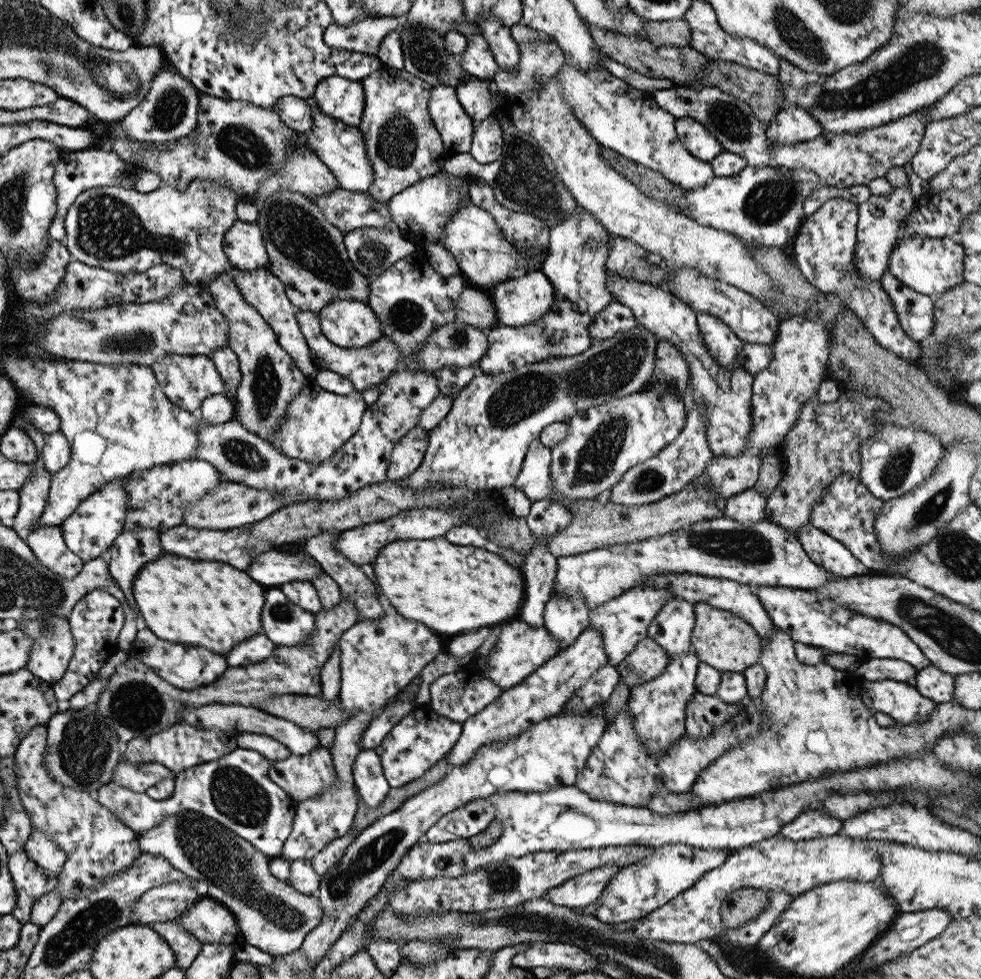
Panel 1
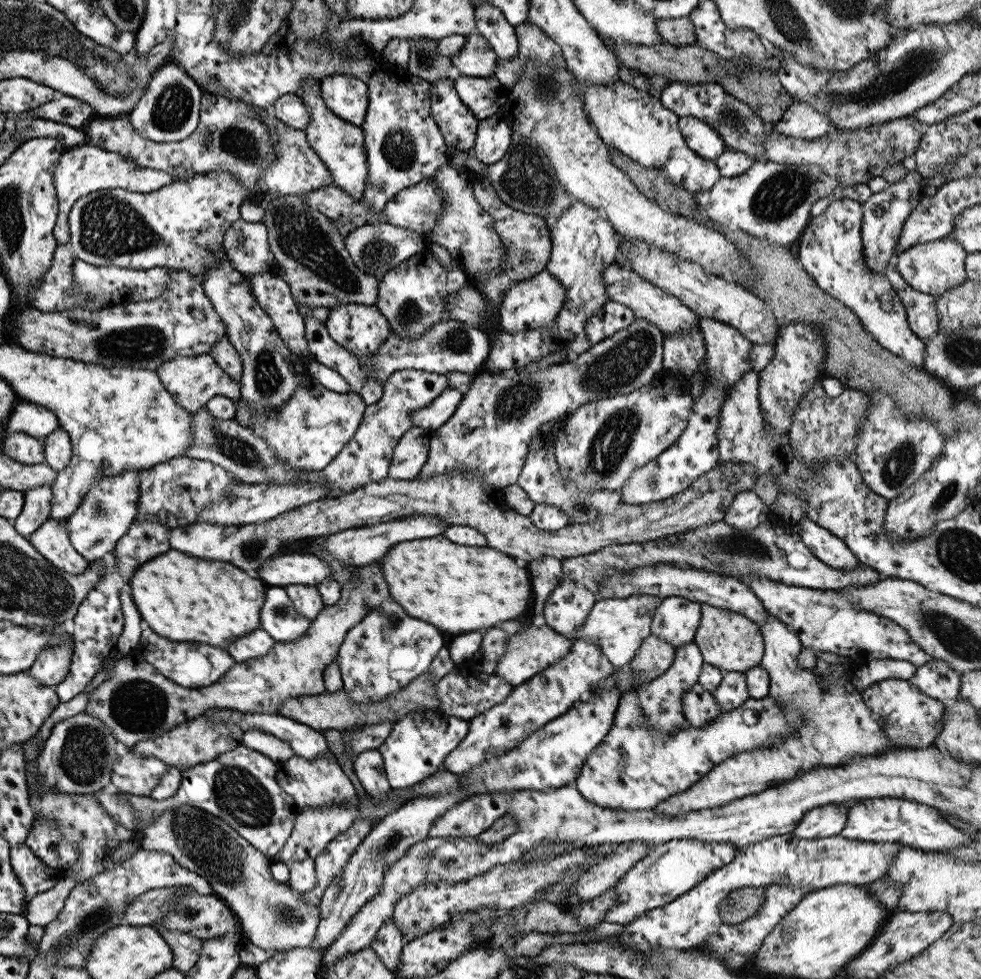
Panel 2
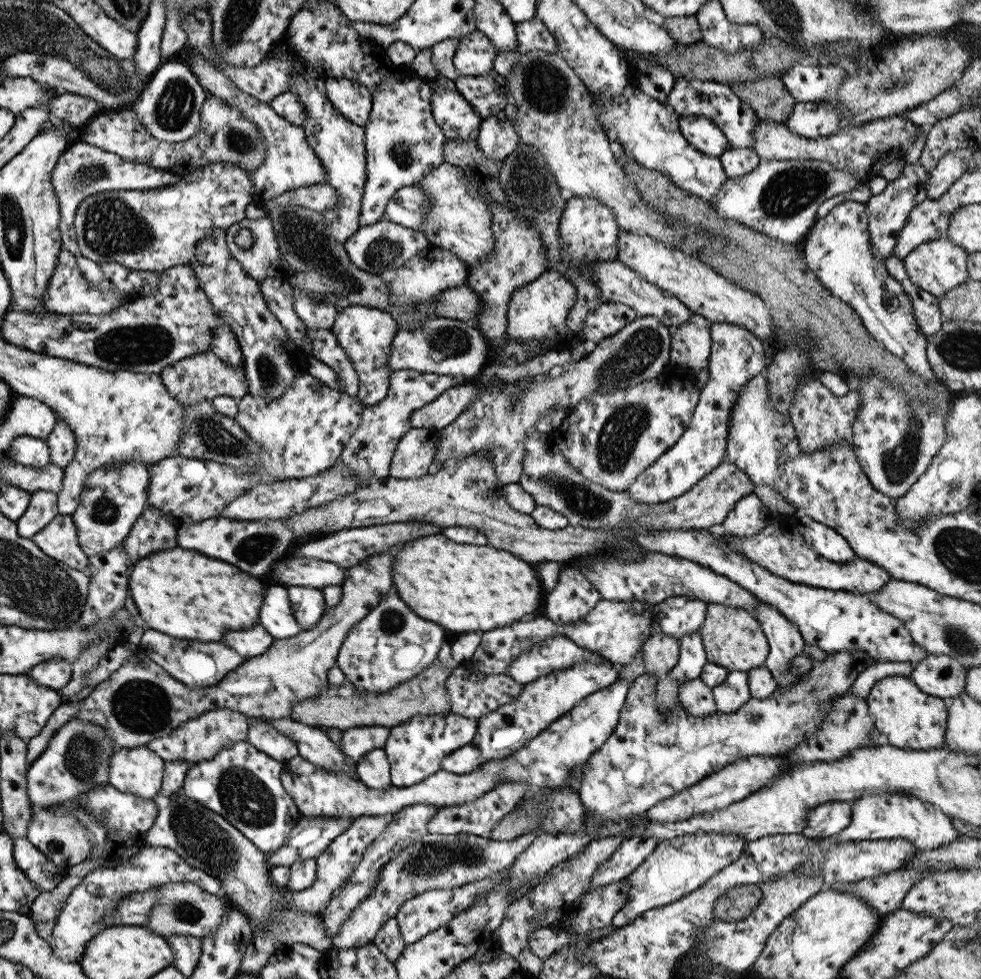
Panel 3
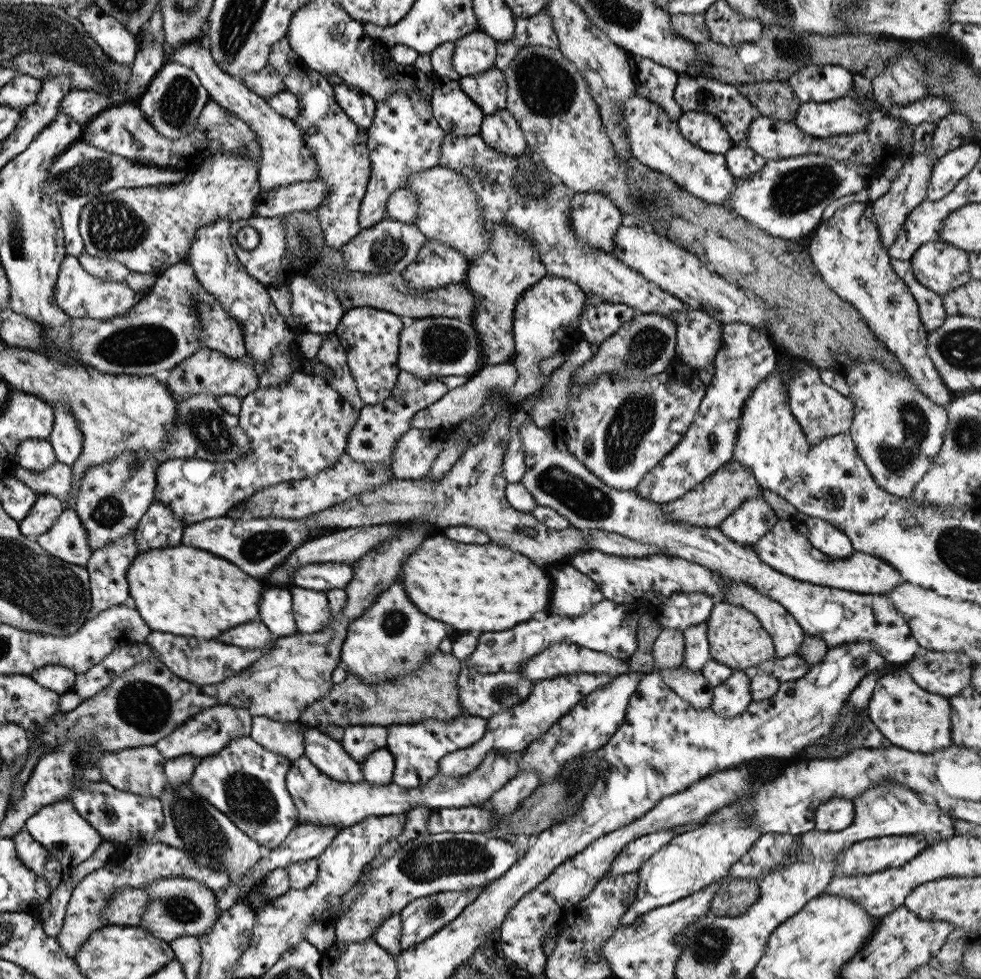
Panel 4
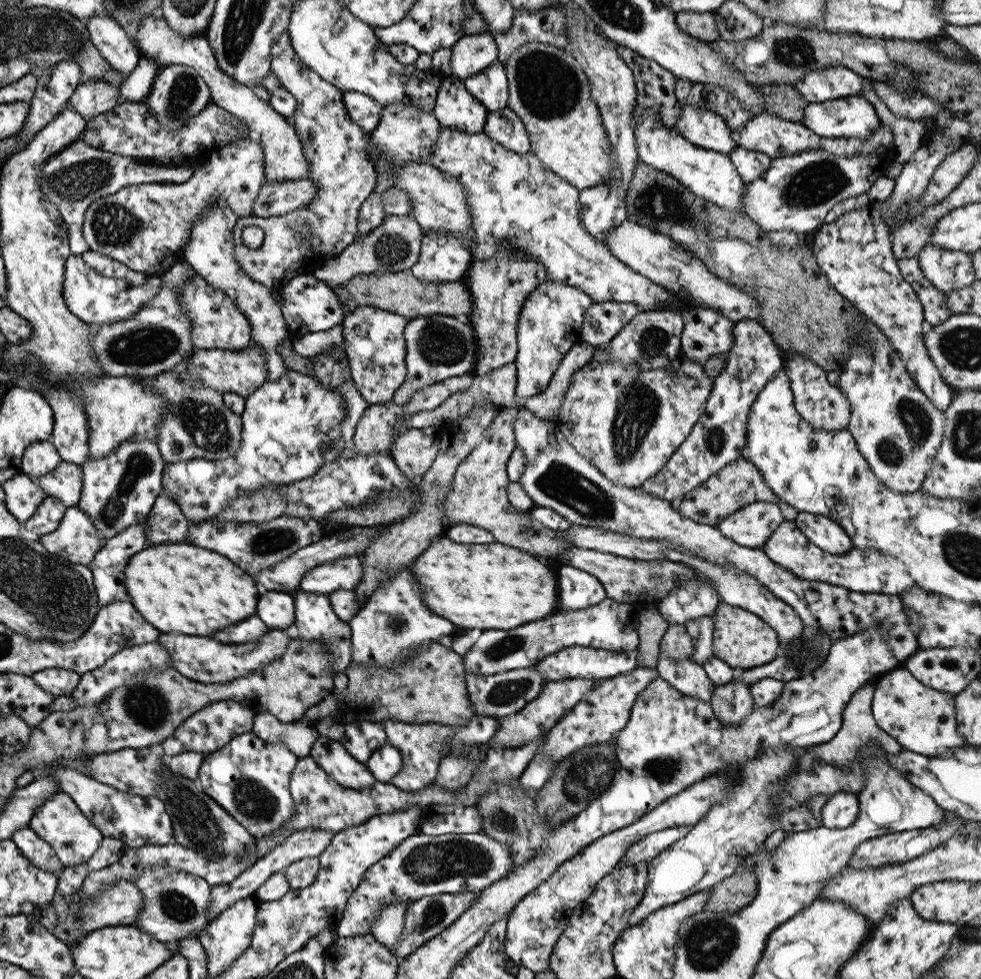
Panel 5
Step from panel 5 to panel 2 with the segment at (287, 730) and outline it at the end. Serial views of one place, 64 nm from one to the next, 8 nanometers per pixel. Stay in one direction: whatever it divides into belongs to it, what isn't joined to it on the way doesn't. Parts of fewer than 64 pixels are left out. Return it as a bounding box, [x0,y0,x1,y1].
[240,730,294,762]

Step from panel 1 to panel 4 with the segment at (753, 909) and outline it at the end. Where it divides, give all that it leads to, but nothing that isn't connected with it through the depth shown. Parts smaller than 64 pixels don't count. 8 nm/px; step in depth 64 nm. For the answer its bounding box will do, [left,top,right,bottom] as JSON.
[709,879,758,917]

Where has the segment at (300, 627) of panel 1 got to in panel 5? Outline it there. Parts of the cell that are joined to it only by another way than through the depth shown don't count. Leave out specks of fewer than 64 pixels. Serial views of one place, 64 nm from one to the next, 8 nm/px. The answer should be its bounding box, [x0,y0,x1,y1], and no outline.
[255,591,294,629]

